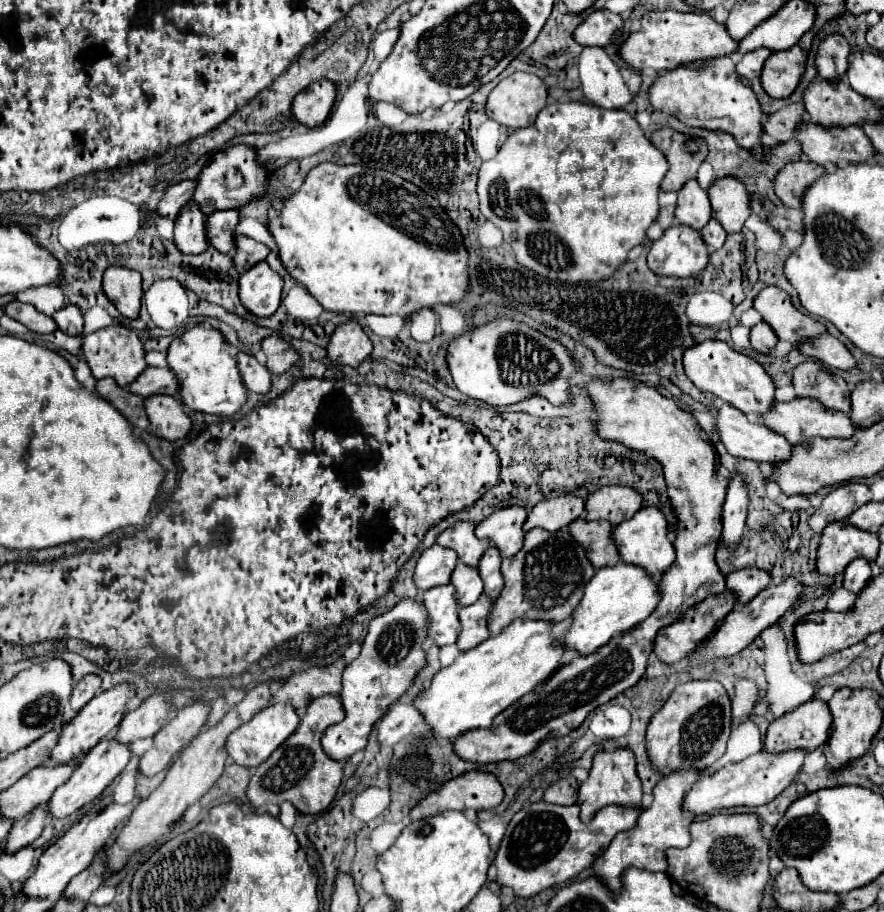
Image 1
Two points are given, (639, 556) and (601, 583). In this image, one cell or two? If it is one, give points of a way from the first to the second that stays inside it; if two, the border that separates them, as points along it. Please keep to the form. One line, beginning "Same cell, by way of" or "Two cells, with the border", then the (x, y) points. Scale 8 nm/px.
Two cells, with the border (621, 561), (625, 562), (626, 564), (633, 564), (634, 566), (639, 566), (641, 569), (645, 570), (645, 573), (648, 573), (650, 576), (657, 578)

